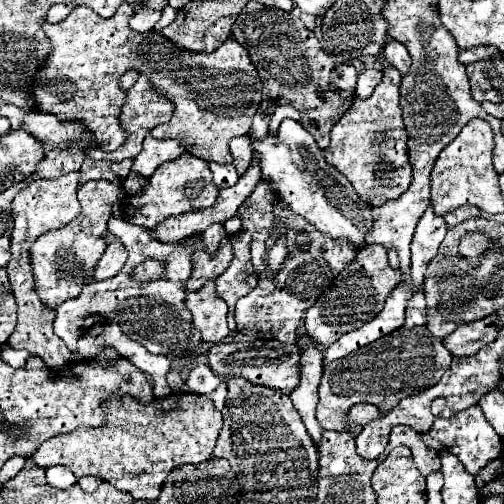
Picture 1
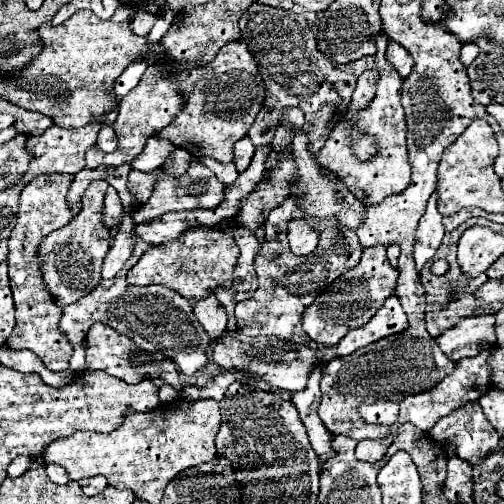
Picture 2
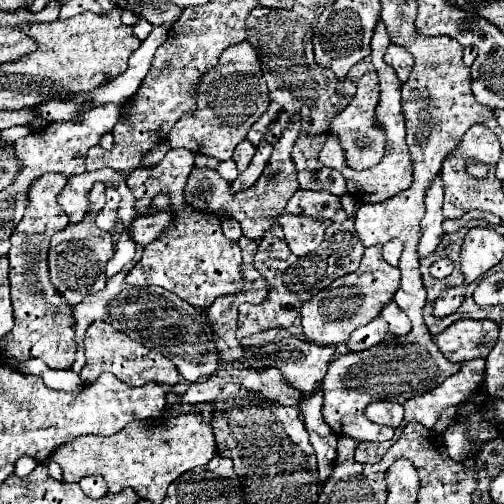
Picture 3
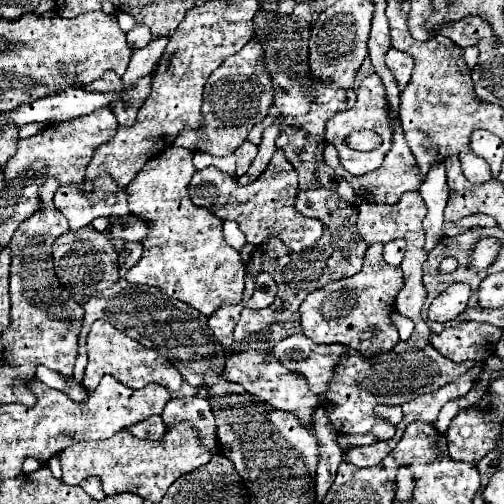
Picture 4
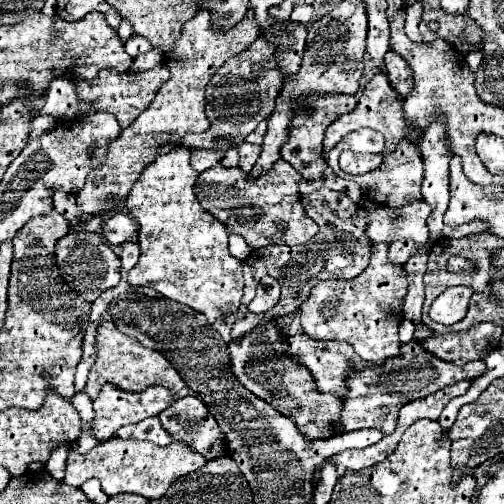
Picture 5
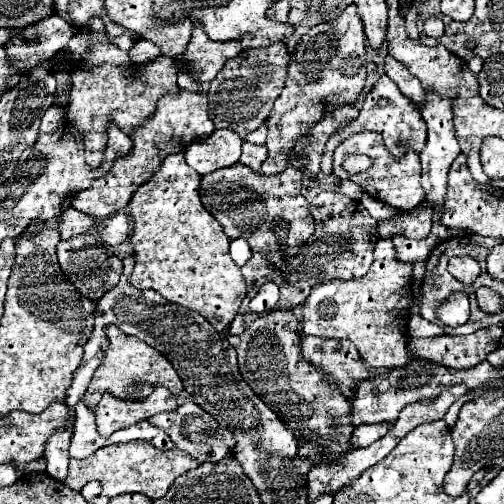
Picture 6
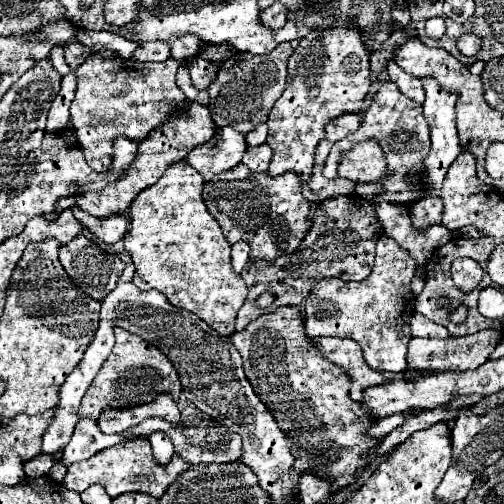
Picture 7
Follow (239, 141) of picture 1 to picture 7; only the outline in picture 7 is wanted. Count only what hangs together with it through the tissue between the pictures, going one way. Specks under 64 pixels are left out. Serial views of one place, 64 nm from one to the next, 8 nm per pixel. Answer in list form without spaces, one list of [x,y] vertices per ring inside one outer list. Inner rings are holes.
[[[268,144],[248,148],[242,158],[244,166],[248,166],[252,172],[266,172],[270,160],[272,160],[272,150],[268,148]]]

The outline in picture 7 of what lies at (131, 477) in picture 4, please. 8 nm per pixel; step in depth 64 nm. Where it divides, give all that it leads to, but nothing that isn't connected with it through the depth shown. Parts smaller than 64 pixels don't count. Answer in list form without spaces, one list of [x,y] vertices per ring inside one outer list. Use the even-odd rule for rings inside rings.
[[[134,438],[134,440],[120,442],[116,446],[110,446],[110,448],[102,450],[102,452],[96,452],[88,460],[74,462],[68,468],[68,472],[66,472],[62,482],[64,482],[64,486],[68,490],[74,490],[74,492],[84,492],[92,484],[102,484],[112,498],[120,496],[124,492],[146,492],[146,494],[150,494],[154,498],[160,498],[166,492],[166,488],[176,480],[176,476],[182,474],[188,466],[190,466],[188,462],[180,460],[180,456],[174,454],[172,462],[168,466],[160,468],[154,462],[150,442],[146,438]]]

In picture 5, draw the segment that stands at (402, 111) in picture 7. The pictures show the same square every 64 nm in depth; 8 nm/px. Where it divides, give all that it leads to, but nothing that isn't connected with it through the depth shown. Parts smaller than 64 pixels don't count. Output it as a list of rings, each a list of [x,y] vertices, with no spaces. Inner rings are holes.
[[[376,74],[366,88],[360,92],[360,102],[356,106],[354,112],[340,116],[338,120],[334,120],[328,130],[326,130],[326,138],[324,138],[324,160],[328,158],[328,152],[350,132],[360,130],[360,128],[372,128],[384,134],[386,138],[386,152],[394,152],[396,144],[400,144],[400,140],[408,138],[408,132],[414,132],[416,128],[412,128],[412,124],[408,124],[408,120],[404,120],[404,112],[402,112],[402,96],[390,86],[390,80],[384,74]]]

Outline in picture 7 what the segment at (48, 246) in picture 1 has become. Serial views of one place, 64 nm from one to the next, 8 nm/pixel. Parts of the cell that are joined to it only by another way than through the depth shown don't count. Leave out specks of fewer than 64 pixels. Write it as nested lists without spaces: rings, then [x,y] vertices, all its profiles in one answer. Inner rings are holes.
[[[76,236],[60,246],[60,262],[74,284],[84,288],[84,292],[96,300],[104,300],[104,296],[114,290],[126,266],[118,256],[106,254],[86,236]]]

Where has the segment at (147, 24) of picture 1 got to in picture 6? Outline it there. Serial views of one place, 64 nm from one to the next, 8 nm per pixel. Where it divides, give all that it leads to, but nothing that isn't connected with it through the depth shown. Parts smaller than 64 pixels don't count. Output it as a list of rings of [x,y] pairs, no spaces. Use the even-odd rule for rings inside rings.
[[[139,40],[129,50],[128,55],[133,64],[144,64],[162,56],[162,50],[160,50],[160,46],[152,44],[148,40]]]

